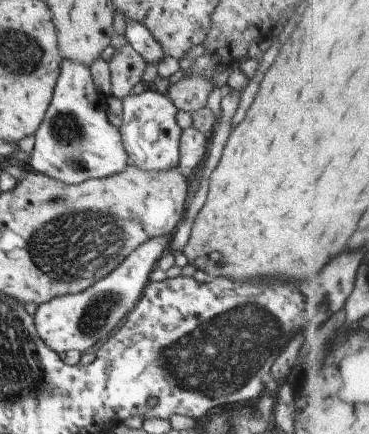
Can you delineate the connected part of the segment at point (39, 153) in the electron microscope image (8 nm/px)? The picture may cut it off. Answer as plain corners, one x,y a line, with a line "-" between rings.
63,58
50,101
34,133
30,158
24,163
28,170
66,185
120,173
128,165
127,153
119,129
106,118
105,99
94,85
88,66

